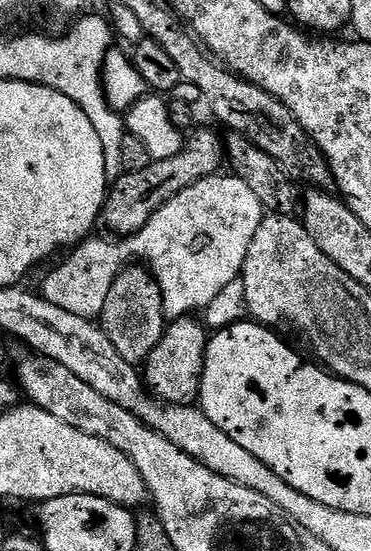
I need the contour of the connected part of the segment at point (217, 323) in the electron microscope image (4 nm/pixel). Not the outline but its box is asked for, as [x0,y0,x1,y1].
[40,175,264,331]

